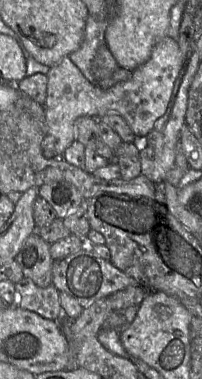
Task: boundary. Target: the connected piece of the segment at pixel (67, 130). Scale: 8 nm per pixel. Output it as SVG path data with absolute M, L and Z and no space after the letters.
M168 35L154 46L150 58L133 70L132 76L110 88L103 89L89 82L71 61L69 56L63 57L47 73L47 95L43 104L47 134L54 140L56 156L62 157L63 152L75 140L74 123L81 116L99 118L107 113L119 114L128 124L137 138L144 138L153 129L155 122L165 113L171 99L174 84L184 63L177 39Z

